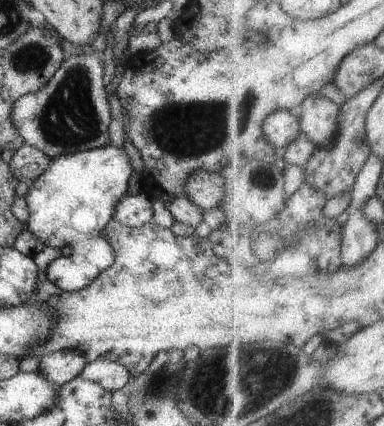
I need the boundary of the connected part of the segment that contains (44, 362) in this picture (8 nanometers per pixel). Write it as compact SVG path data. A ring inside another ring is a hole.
M56 351L40 358L38 372L54 386L61 387L78 377L87 360L78 351Z

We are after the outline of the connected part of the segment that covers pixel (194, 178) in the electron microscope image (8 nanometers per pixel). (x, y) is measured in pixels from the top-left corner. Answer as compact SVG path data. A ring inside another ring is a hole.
M194 171L184 186L186 196L203 211L216 208L222 202L224 177L219 173Z

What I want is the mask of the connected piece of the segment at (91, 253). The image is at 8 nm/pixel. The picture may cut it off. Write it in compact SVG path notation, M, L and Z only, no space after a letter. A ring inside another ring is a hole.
M109 142L108 145L85 151L74 151L70 155L58 155L49 162L47 169L30 182L30 190L24 196L28 206L29 218L25 230L36 236L38 242L53 249L71 248L69 257L54 259L46 269L48 280L65 291L74 292L86 288L115 259L113 246L104 235L108 222L113 219L116 205L128 192L128 180L132 174L132 164L123 148Z

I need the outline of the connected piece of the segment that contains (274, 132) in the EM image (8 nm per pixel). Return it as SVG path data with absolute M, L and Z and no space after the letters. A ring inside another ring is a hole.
M290 109L273 112L265 124L266 136L276 148L286 148L297 141L303 133L301 117Z

